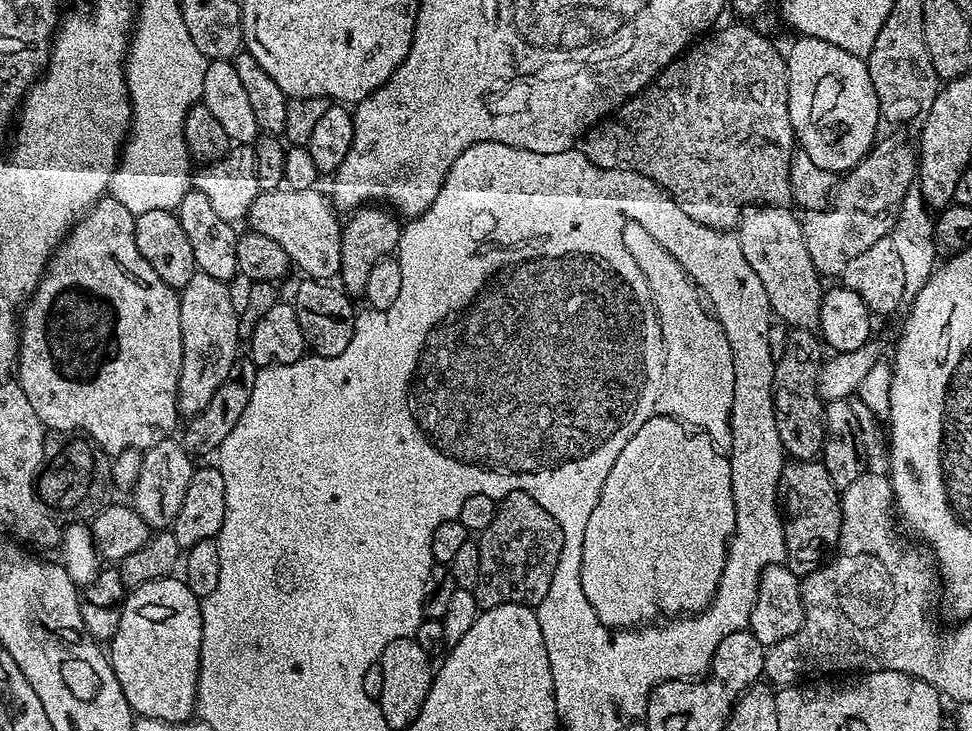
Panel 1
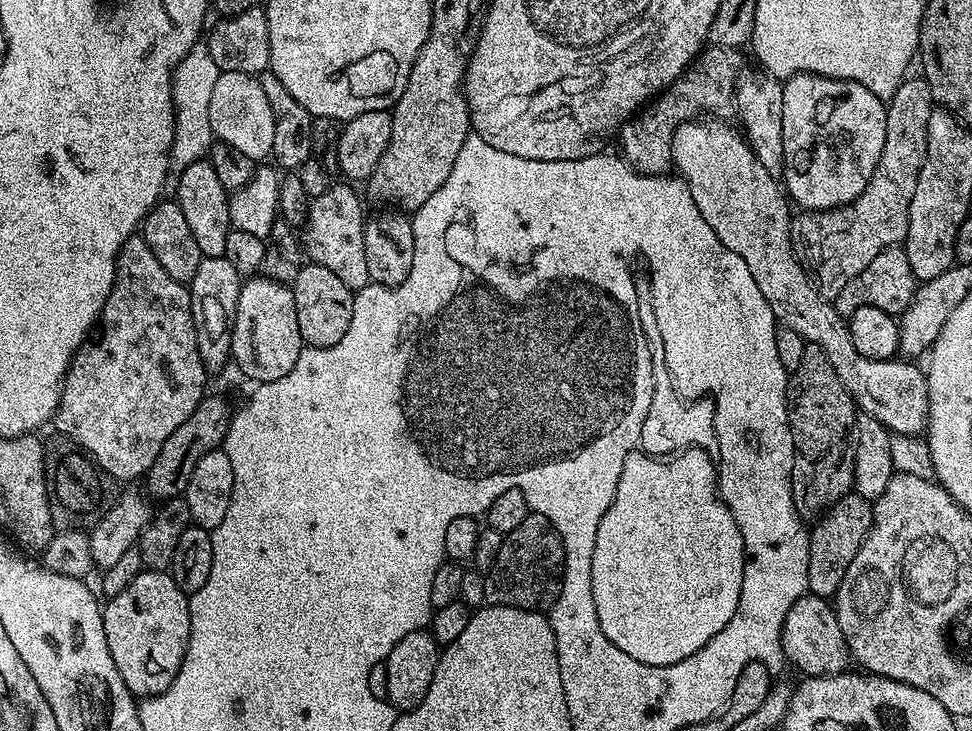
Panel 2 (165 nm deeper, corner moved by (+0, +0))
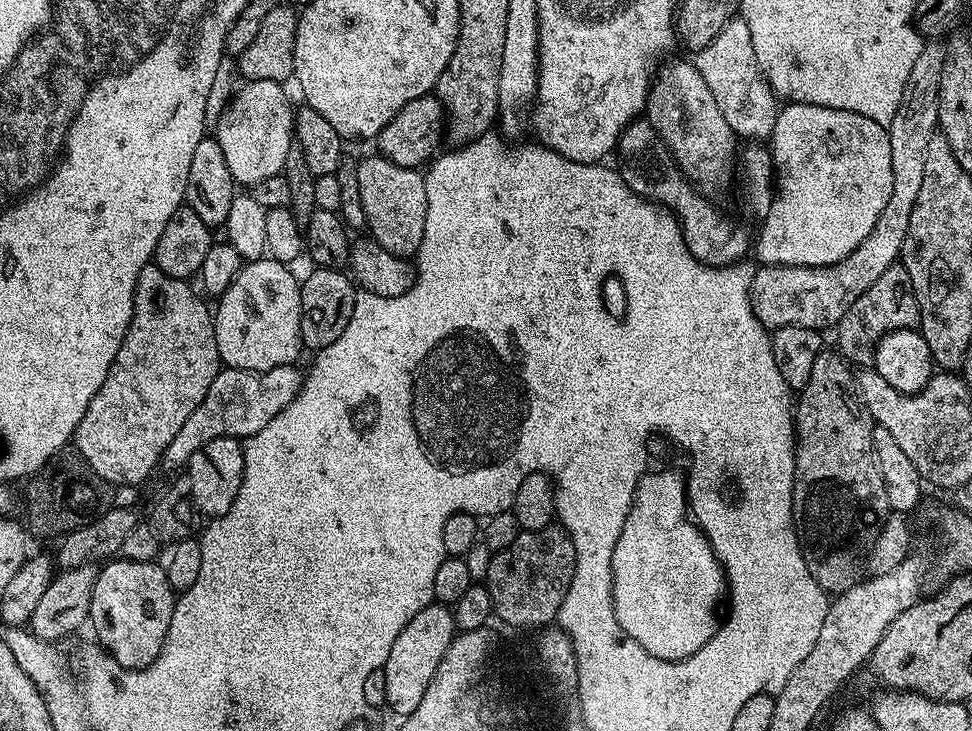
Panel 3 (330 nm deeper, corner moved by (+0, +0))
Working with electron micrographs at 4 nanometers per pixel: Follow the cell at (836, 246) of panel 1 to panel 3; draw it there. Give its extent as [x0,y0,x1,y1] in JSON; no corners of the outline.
[752,42,947,330]

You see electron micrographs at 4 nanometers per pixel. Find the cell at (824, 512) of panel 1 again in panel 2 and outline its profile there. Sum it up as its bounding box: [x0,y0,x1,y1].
[808,494,872,597]

